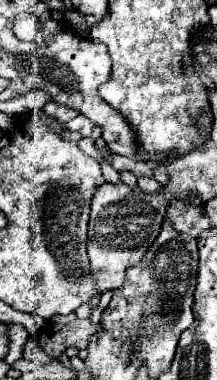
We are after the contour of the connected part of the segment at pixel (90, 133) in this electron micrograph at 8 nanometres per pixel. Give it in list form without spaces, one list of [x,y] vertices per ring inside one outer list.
[[[76,116],[74,120],[66,122],[66,128],[68,128],[68,130],[76,130],[76,132],[80,132],[82,136],[92,138],[92,140],[98,140],[100,134],[102,134],[100,126],[96,126],[94,122],[90,122],[86,116]]]

